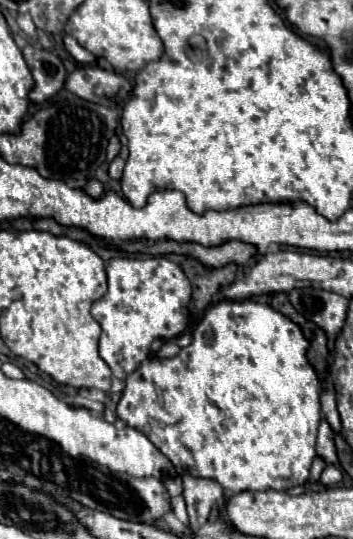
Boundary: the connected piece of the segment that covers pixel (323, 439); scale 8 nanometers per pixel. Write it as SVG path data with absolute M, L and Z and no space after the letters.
M325 418L319 424L317 456L323 458L327 464L335 464L337 462L337 452L335 452L335 444L333 444L333 430L331 430L331 426L329 426L329 422Z

